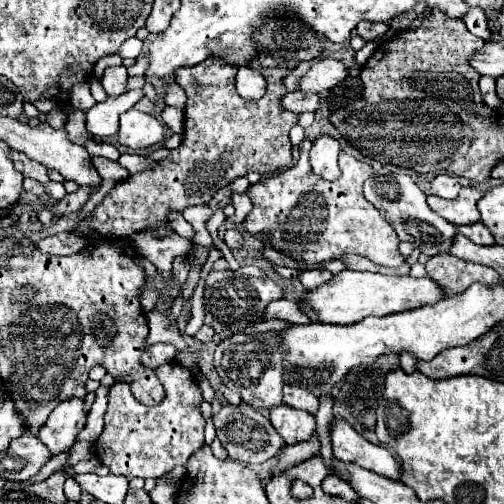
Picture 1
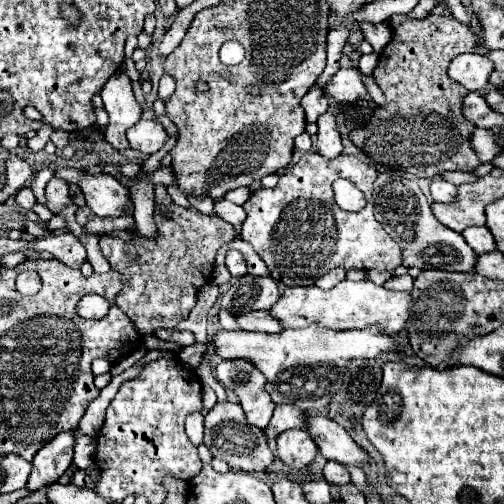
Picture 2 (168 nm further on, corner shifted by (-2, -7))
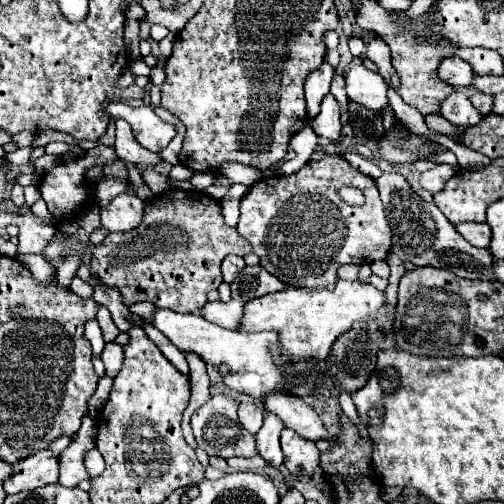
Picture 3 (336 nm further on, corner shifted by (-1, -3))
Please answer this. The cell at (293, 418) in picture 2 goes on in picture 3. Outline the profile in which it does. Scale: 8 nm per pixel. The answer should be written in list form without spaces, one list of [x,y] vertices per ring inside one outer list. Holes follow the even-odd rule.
[[[265,412],[265,422],[261,426],[261,430],[257,432],[257,446],[259,446],[259,454],[273,466],[279,468],[283,464],[283,452],[279,448],[279,434],[285,426],[281,424],[281,420],[271,414]]]

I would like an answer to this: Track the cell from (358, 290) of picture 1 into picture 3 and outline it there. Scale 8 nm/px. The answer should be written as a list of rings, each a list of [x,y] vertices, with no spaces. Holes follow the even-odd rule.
[[[337,280],[335,288],[285,288],[283,292],[267,294],[261,296],[259,300],[247,302],[247,312],[243,318],[243,328],[245,332],[261,332],[261,330],[275,330],[279,332],[279,348],[275,350],[275,360],[277,364],[291,362],[291,360],[301,360],[301,358],[325,358],[331,352],[331,346],[335,340],[351,330],[355,322],[367,322],[369,316],[377,314],[385,306],[385,294],[377,290],[371,284],[361,284],[361,282],[349,282],[349,280]]]

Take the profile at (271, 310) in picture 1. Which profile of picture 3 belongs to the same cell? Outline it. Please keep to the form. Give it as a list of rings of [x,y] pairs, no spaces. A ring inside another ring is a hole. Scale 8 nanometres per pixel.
[[[229,300],[229,302],[207,302],[203,306],[203,318],[219,324],[223,328],[231,328],[231,330],[239,330],[241,320],[243,320],[243,312],[245,312],[245,304],[237,302],[237,300]]]

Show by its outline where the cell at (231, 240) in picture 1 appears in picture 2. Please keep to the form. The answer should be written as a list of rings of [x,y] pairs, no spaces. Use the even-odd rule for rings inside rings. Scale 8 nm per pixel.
[[[228,250],[226,252],[226,268],[232,276],[244,276],[248,274],[246,270],[246,260],[238,250]]]

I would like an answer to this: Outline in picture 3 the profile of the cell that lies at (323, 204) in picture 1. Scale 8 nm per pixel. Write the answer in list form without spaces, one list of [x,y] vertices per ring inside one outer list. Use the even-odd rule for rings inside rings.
[[[329,154],[323,160],[309,160],[291,176],[269,176],[255,182],[241,198],[241,218],[237,224],[237,232],[251,242],[253,252],[261,258],[261,266],[267,272],[283,280],[287,286],[301,288],[335,284],[337,268],[341,264],[371,264],[375,260],[387,260],[391,252],[391,228],[385,220],[375,180],[355,170],[341,154]],[[341,186],[355,186],[359,190],[365,190],[365,204],[343,204],[337,196],[337,188]]]

